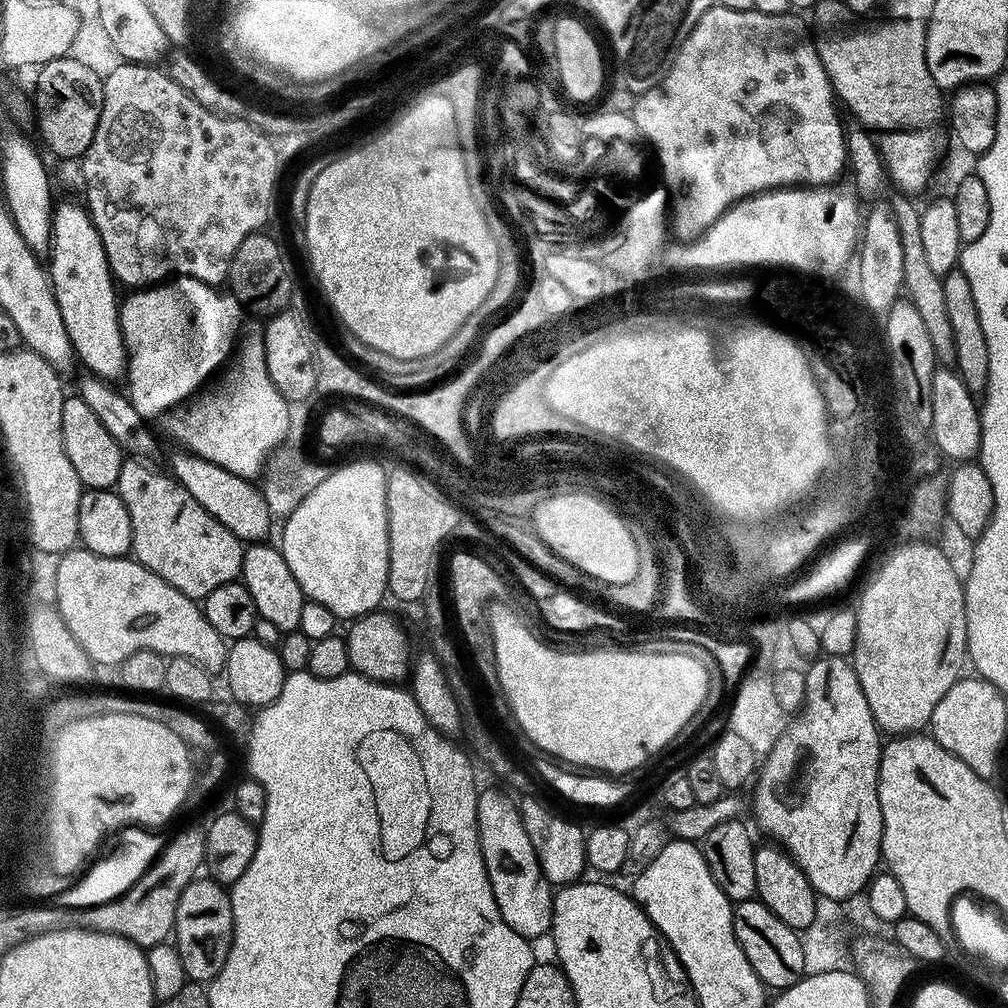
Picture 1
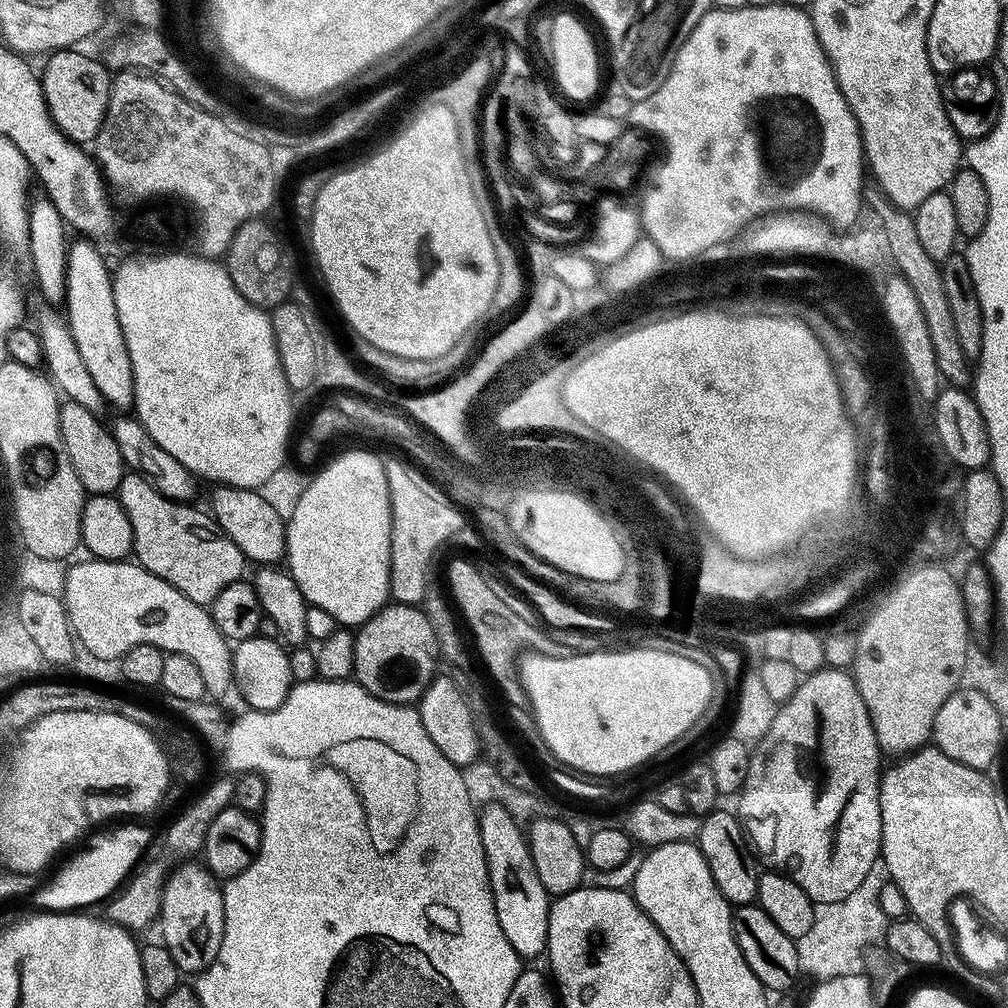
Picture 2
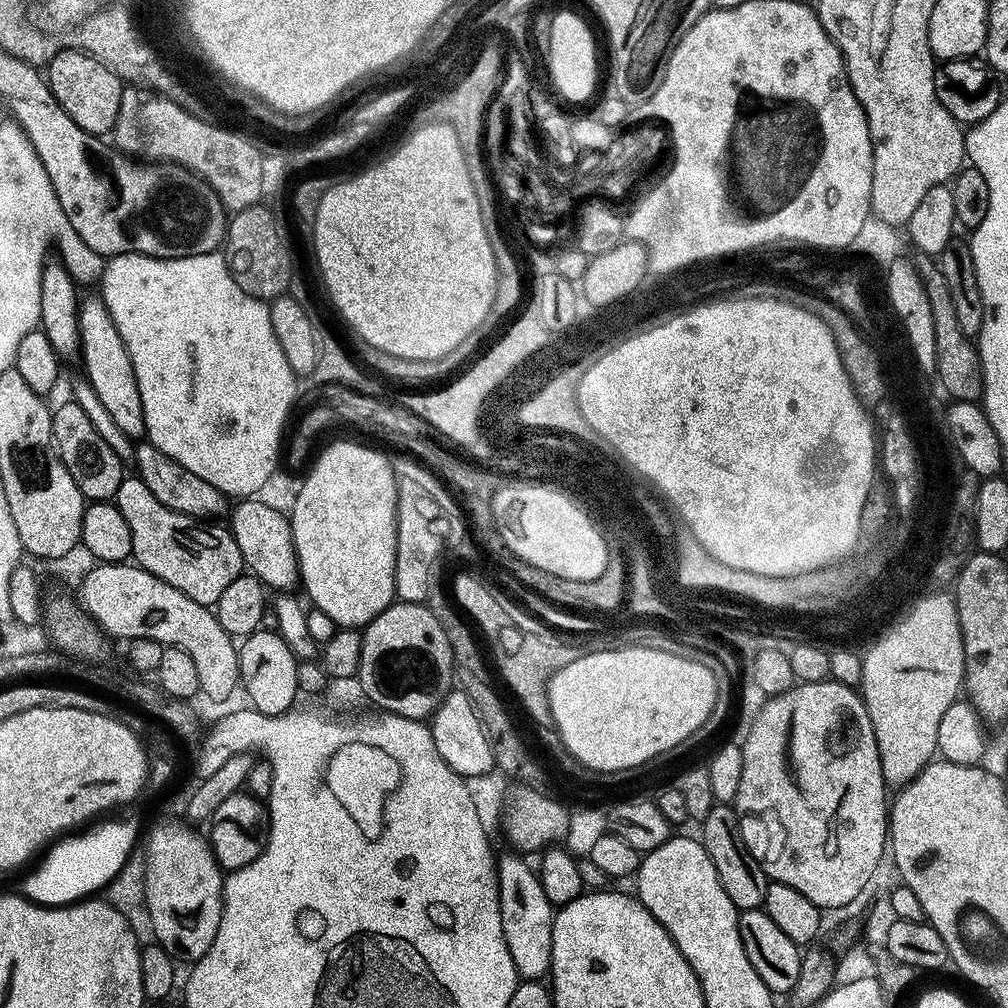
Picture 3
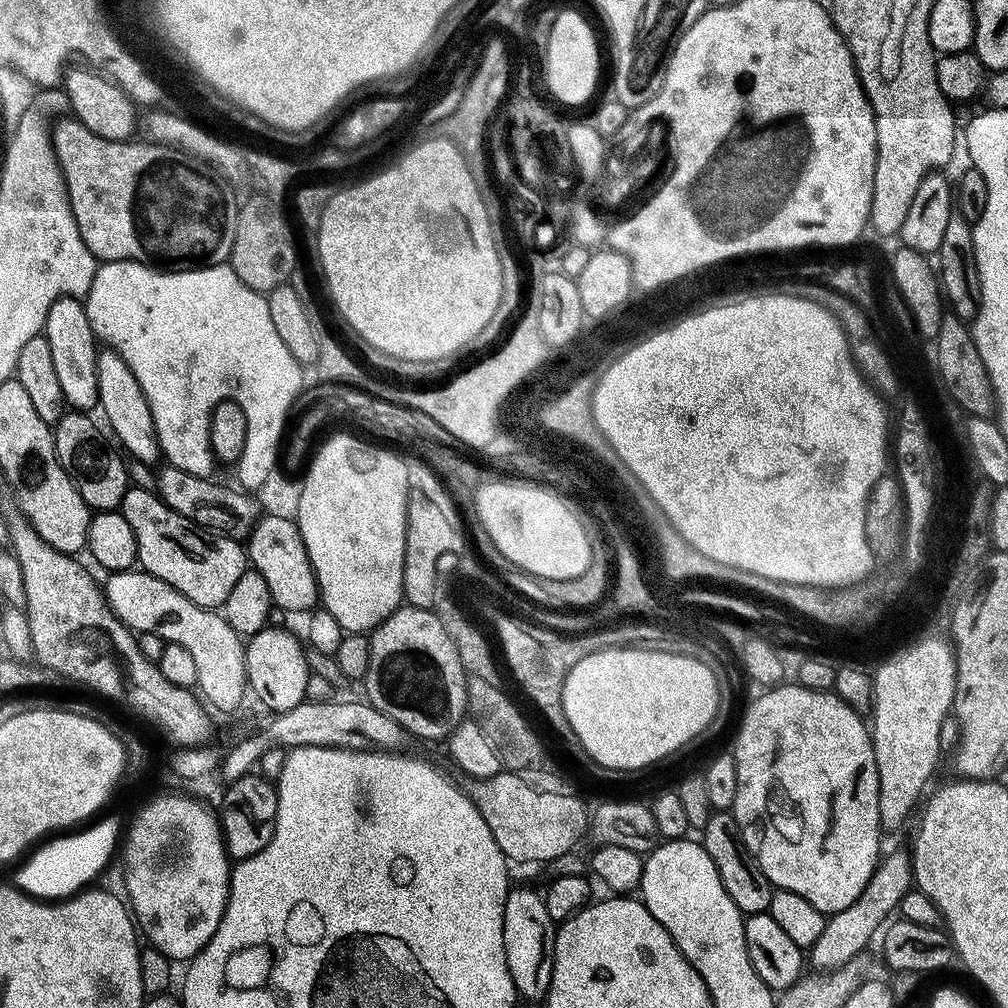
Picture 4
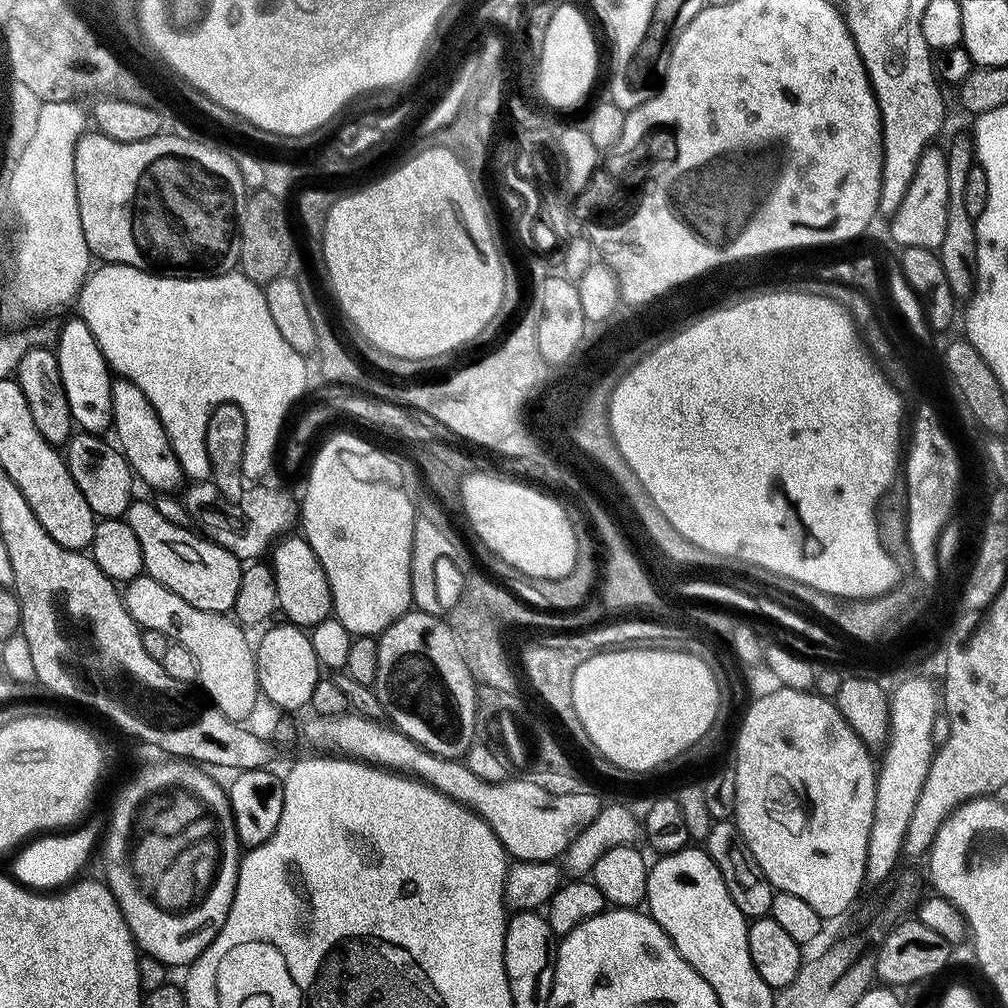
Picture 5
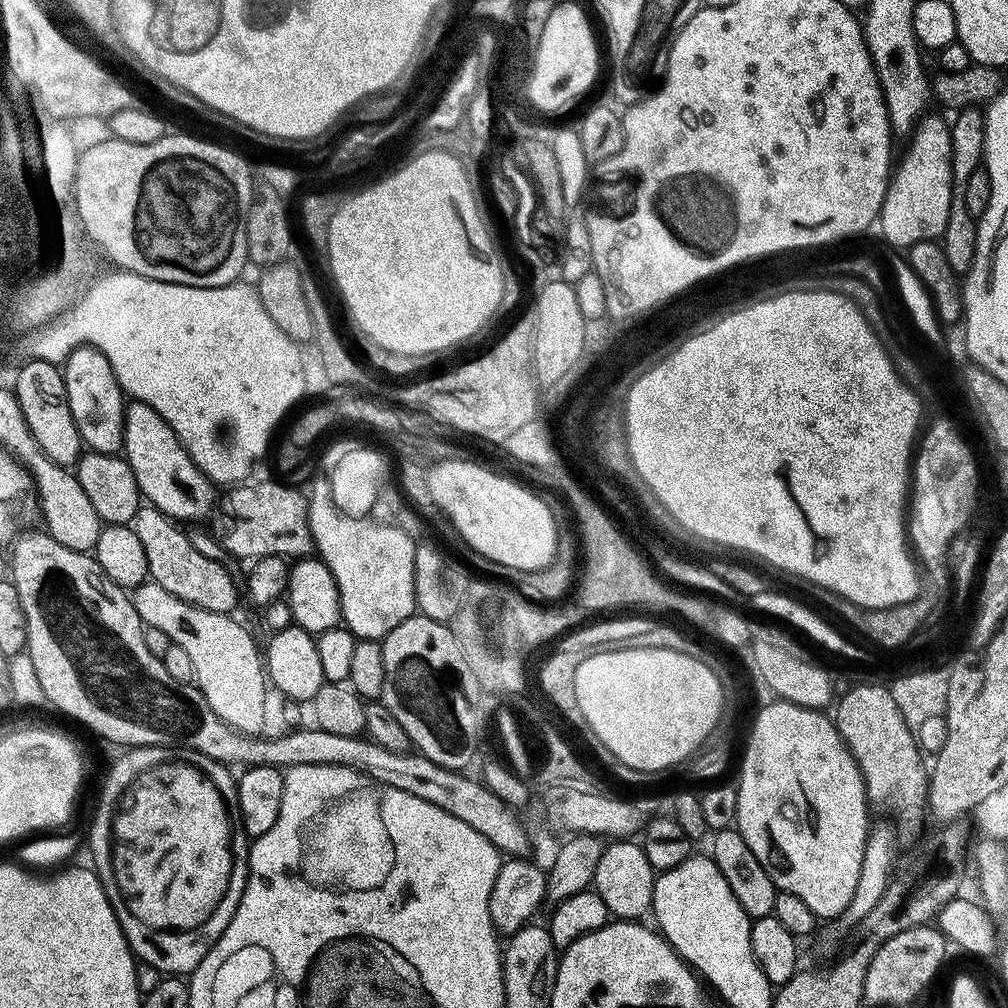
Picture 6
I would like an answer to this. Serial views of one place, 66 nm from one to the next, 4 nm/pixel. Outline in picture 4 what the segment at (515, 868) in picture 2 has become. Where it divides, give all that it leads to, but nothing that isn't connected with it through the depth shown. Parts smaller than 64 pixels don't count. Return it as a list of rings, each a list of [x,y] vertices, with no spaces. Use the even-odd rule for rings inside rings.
[[[516,887],[509,891],[502,922],[502,942],[506,946],[506,966],[521,1001],[543,1001],[548,995],[548,987],[554,974],[557,927],[557,921],[550,918],[550,913],[546,911],[546,902],[539,891]]]

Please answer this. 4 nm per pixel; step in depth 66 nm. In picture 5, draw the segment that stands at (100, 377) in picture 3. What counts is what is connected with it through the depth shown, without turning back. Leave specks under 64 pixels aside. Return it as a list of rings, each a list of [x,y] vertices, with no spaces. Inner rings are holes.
[[[116,378],[112,382],[110,428],[111,431],[116,431],[115,443],[139,479],[141,476],[150,487],[157,488],[160,492],[172,492],[185,483],[186,477],[182,466],[170,446],[170,438],[154,406],[150,406],[150,398],[146,398],[146,394],[142,394],[142,390],[138,390],[138,386],[134,386],[134,382],[126,378]]]

